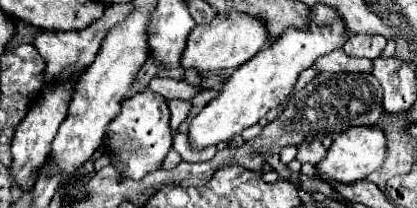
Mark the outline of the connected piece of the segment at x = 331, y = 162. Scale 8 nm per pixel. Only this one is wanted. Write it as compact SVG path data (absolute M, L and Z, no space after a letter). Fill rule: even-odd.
M364 125L364 127L350 127L342 131L332 147L328 149L328 155L322 163L318 163L318 173L322 173L326 179L340 181L340 183L354 183L358 179L366 179L372 171L376 171L388 151L388 139L380 125Z

